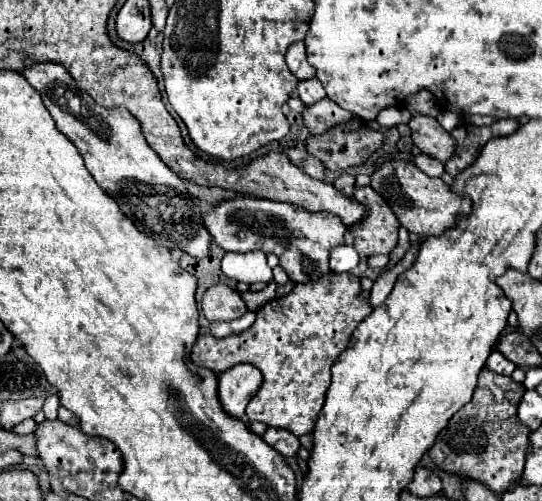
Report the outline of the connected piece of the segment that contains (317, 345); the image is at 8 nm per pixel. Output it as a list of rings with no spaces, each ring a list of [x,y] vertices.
[[[330,273],[314,283],[298,283],[292,293],[284,297],[276,297],[266,305],[262,305],[256,311],[256,321],[252,323],[252,327],[242,331],[242,335],[216,339],[210,333],[200,333],[192,349],[192,361],[200,367],[212,369],[214,373],[222,373],[240,363],[250,363],[258,367],[264,381],[258,393],[248,403],[246,417],[250,421],[262,421],[268,427],[288,429],[296,437],[312,433],[318,413],[324,407],[326,391],[330,387],[330,379],[332,379],[330,367],[336,361],[336,357],[346,349],[348,339],[352,331],[358,327],[358,323],[372,313],[370,303],[366,299],[358,299],[360,293],[362,293],[360,277],[354,273]]]

